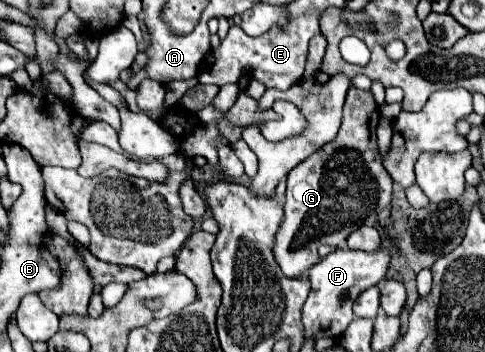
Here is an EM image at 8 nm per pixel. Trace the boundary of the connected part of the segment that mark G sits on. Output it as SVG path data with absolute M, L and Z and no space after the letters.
M351 86L339 134L289 172L285 220L273 248L275 260L289 278L305 274L319 260L317 248L321 244L339 246L353 230L365 224L367 216L379 214L389 206L393 180L381 164L375 136L377 122L379 106L373 92Z

